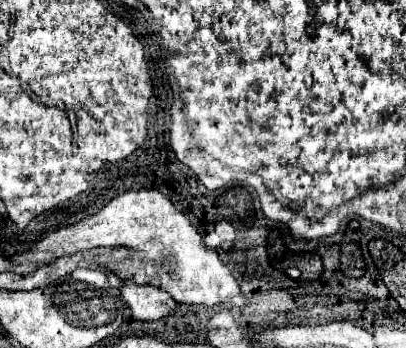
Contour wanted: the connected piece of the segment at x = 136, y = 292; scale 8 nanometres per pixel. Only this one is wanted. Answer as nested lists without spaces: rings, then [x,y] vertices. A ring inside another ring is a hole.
[[[125,281],[121,293],[129,309],[133,311],[133,317],[139,321],[159,321],[163,317],[173,315],[179,307],[167,291],[161,291],[159,287],[151,287],[151,285],[139,287],[131,281]]]

